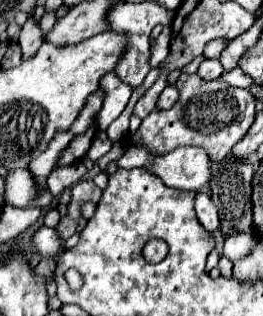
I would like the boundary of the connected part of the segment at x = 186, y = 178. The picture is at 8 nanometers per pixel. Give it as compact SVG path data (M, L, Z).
M180 146L168 154L156 156L144 166L166 186L176 190L198 190L210 180L210 158L196 146Z

